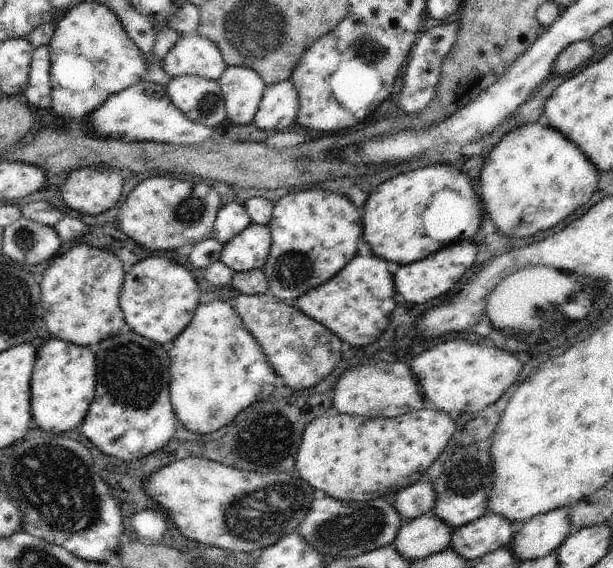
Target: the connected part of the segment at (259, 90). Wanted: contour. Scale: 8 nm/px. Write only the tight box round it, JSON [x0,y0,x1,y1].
[216,65,266,124]

